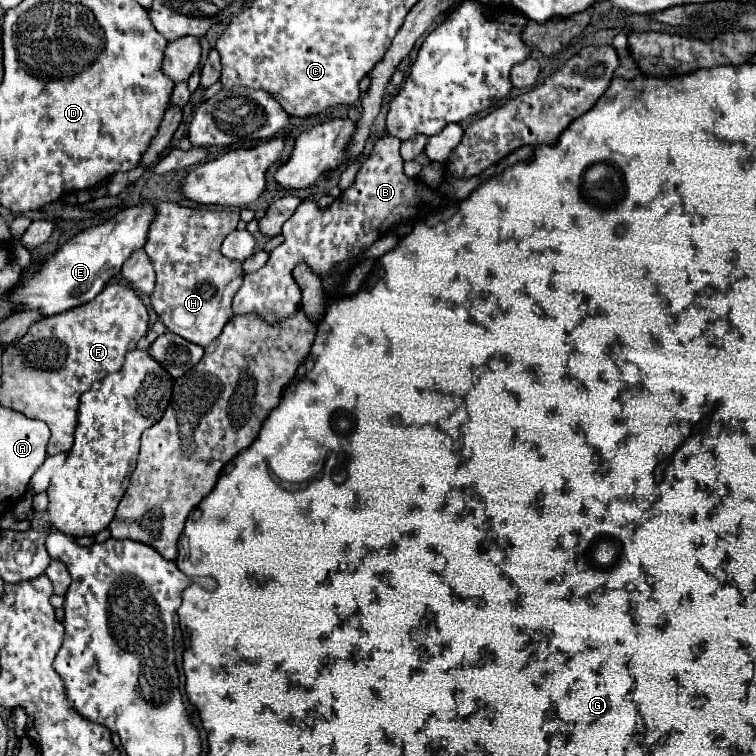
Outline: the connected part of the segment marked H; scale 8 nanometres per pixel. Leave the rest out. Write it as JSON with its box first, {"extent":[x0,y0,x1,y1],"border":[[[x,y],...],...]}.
{"extent":[144,202,242,348],"border":[[[170,202],[156,204],[156,220],[152,220],[152,228],[148,228],[148,244],[144,246],[146,254],[152,260],[156,272],[156,288],[150,296],[154,312],[166,324],[166,328],[188,342],[194,342],[206,348],[216,336],[220,336],[224,324],[234,316],[232,298],[242,286],[242,262],[228,260],[220,254],[222,240],[236,230],[240,220],[238,210],[206,210],[206,208],[188,208]]]}

